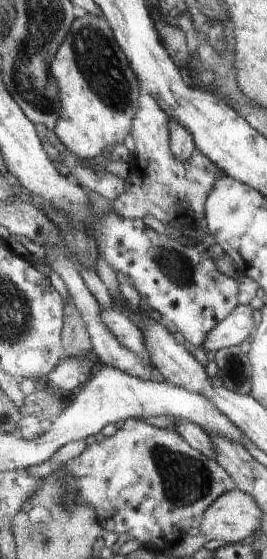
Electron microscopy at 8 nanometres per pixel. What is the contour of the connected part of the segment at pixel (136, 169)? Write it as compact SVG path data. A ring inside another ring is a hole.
M150 93L143 94L141 109L132 132L137 150L132 156L134 161L130 164L128 186L126 192L113 204L123 217L143 219L153 216L166 228L172 226L177 232L192 233L200 240L210 233L206 203L225 173L209 156L200 151L189 161L178 160L172 152L171 120Z

